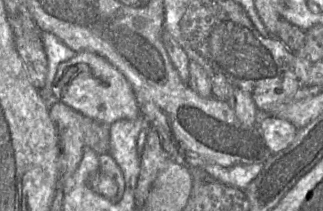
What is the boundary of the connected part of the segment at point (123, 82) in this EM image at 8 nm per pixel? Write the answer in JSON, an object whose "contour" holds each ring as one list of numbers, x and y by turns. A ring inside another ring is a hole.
{"contour":[[90,51,79,52,58,66,51,96,83,116,107,126,117,120,134,120,142,116,134,91,125,76,105,58]]}

